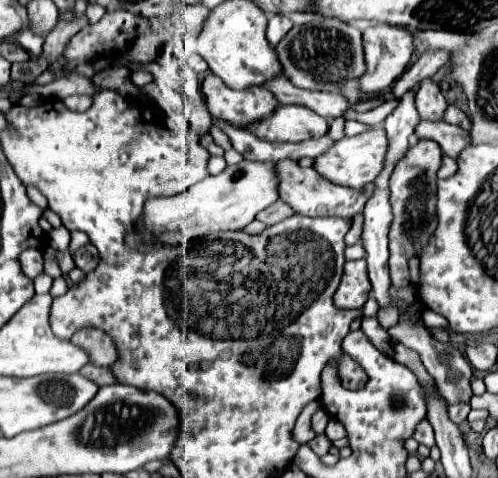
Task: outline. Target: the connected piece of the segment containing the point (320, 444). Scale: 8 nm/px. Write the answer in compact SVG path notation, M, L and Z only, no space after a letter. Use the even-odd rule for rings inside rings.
M317 434L317 436L309 442L309 446L311 446L311 450L313 450L317 456L323 456L323 454L327 454L327 450L329 450L329 446L331 446L331 440L329 440L325 434Z

